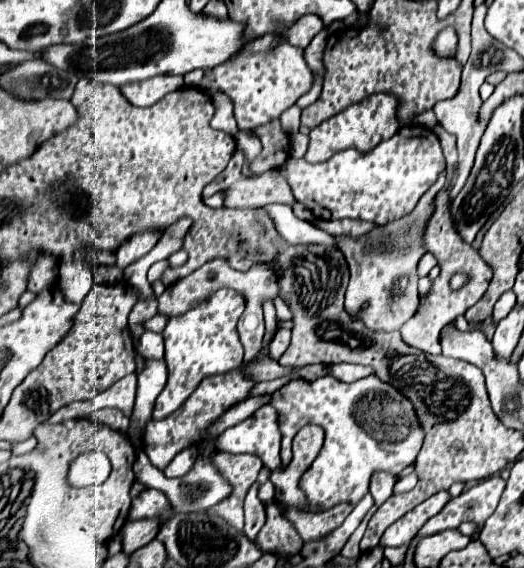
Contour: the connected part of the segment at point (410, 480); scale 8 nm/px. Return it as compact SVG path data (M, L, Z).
M409 474L409 476L405 476L405 478L401 478L401 480L397 480L397 484L395 484L395 488L393 488L393 494L399 494L399 492L407 492L407 490L411 490L413 486L417 484L418 477L415 474Z

